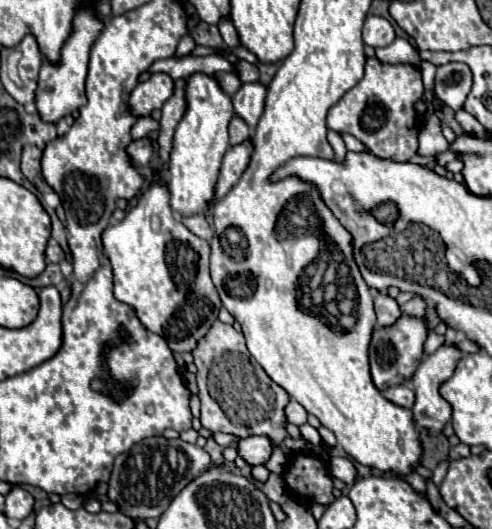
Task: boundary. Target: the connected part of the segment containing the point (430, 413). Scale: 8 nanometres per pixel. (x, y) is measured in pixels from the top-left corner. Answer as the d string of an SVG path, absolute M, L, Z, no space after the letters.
M441 345L433 355L429 355L421 365L419 369L415 371L415 375L411 377L413 379L413 389L415 389L415 403L411 407L413 411L413 421L417 427L423 427L429 431L429 435L437 435L443 431L443 427L449 423L451 419L451 405L439 395L439 385L443 381L447 381L453 371L455 371L455 365L457 361L461 359L461 351L455 349L455 345Z

